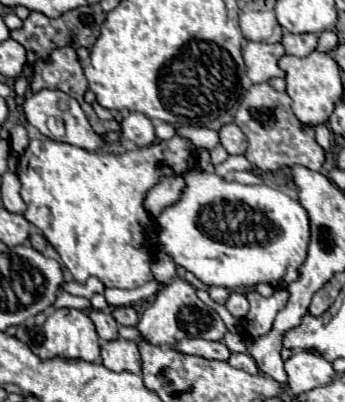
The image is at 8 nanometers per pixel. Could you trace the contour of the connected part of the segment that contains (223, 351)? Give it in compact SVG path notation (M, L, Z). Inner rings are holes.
M183 339L181 343L175 345L175 349L187 353L187 355L199 355L205 359L217 359L217 361L227 361L231 351L225 343L221 341L207 341L207 339Z

